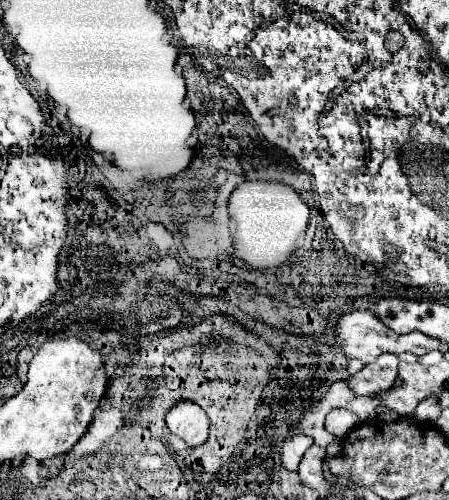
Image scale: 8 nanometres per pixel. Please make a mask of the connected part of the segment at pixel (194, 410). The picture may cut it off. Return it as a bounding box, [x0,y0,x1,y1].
[165,401,209,447]

